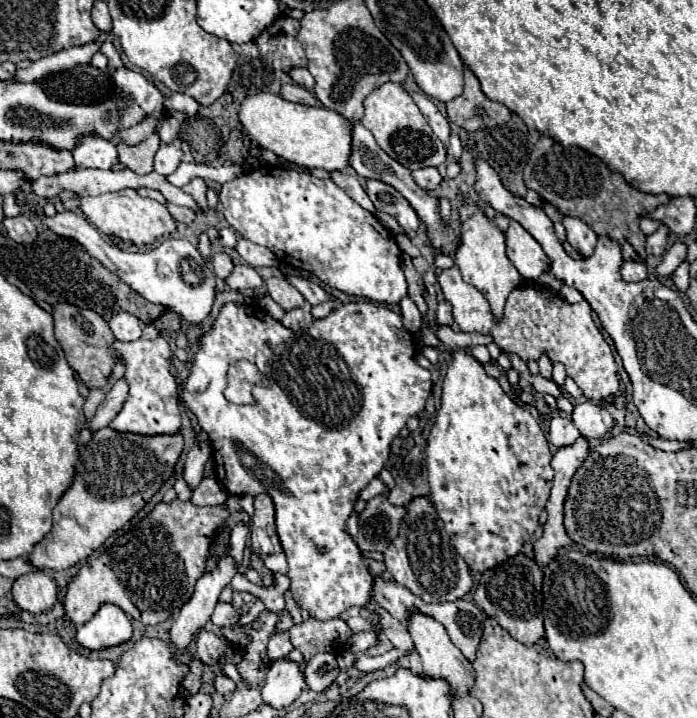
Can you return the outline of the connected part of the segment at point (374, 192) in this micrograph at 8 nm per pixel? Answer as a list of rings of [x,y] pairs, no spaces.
[[[369,179],[367,181],[367,195],[373,201],[375,209],[393,215],[397,219],[397,223],[401,225],[401,229],[405,231],[407,237],[415,237],[417,229],[419,229],[419,217],[415,213],[415,209],[407,203],[407,199],[393,189],[391,185],[383,183],[383,181],[375,181]]]

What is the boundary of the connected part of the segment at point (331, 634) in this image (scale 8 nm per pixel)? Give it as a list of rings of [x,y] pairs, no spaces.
[[[309,619],[303,625],[293,625],[287,629],[291,645],[303,653],[299,669],[303,671],[307,661],[317,653],[341,653],[347,649],[347,641],[353,635],[349,625],[343,619],[317,621]]]

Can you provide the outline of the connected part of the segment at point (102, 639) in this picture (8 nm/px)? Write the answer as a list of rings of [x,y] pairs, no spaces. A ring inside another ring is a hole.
[[[103,605],[87,625],[77,627],[77,643],[91,651],[123,645],[131,637],[131,621],[115,605]]]

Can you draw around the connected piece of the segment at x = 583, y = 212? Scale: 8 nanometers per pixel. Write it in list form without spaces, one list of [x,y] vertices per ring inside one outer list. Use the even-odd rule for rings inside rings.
[[[541,135],[531,151],[523,171],[523,181],[527,189],[537,191],[543,201],[557,207],[563,215],[585,221],[597,235],[607,235],[619,245],[631,243],[639,259],[645,259],[645,235],[639,229],[639,217],[669,201],[667,195],[649,195],[633,189],[599,157],[579,147],[563,147],[547,135]]]

